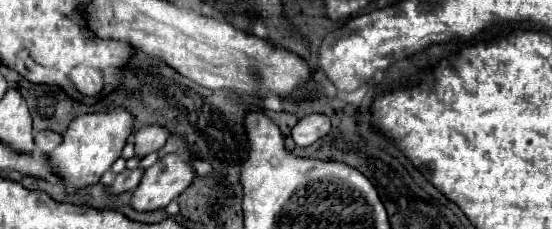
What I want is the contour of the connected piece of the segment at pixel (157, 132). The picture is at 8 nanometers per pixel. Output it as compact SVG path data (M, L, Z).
M150 124L150 126L142 126L136 134L134 134L134 144L136 144L136 154L146 156L150 152L156 152L164 146L168 138L168 130L160 124Z

